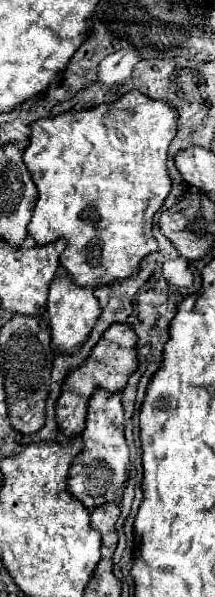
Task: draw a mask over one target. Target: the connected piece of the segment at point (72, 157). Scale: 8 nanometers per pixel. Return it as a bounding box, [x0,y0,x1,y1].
[23,92,177,288]

